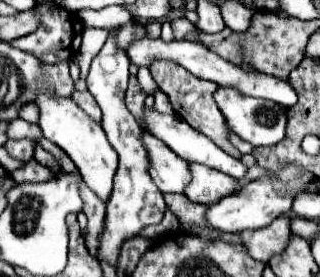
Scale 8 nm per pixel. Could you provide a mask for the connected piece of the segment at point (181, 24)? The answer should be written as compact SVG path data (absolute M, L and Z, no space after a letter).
M185 17L173 21L173 35L175 35L175 39L185 39L185 35L187 35L189 31L197 31L197 29L195 29L193 23L189 23Z

